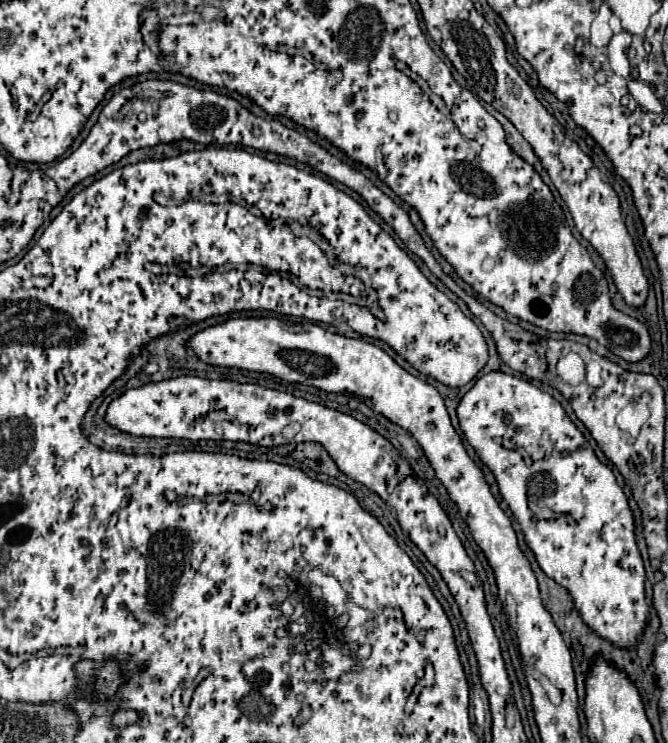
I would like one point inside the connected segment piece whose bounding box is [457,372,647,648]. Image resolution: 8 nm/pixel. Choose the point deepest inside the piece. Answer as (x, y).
(574, 516)

